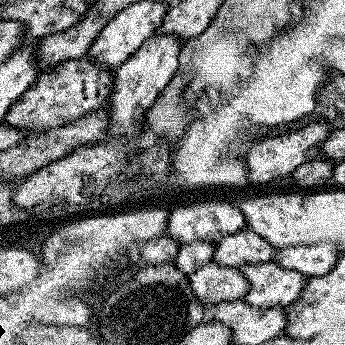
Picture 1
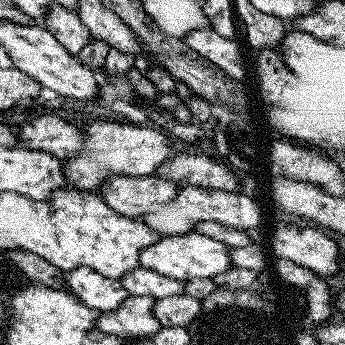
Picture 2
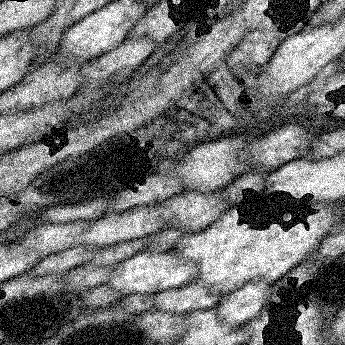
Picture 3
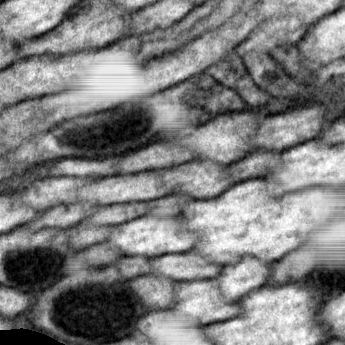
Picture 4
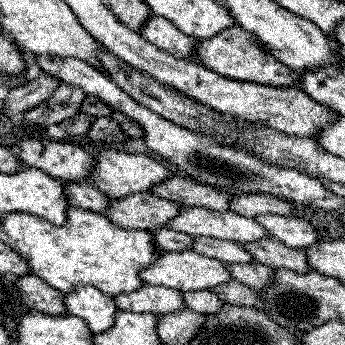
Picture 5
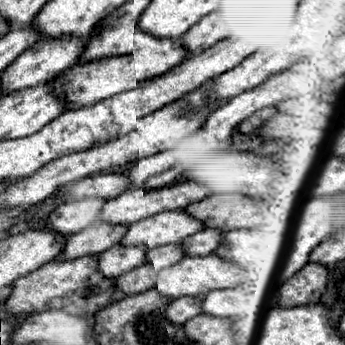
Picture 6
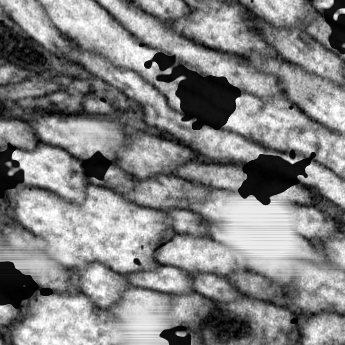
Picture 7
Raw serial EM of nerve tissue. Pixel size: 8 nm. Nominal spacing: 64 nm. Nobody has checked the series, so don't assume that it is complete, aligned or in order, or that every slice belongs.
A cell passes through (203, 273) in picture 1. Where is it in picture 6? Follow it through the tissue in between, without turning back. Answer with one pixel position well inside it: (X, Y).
(211, 335)

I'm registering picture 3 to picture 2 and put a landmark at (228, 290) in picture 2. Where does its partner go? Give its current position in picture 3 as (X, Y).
(116, 304)

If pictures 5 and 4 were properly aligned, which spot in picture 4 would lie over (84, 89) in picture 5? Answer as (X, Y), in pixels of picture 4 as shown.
(251, 62)

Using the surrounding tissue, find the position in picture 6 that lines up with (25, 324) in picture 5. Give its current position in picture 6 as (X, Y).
(331, 308)

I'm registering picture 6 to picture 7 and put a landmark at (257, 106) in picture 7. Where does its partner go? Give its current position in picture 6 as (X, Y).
(112, 103)

